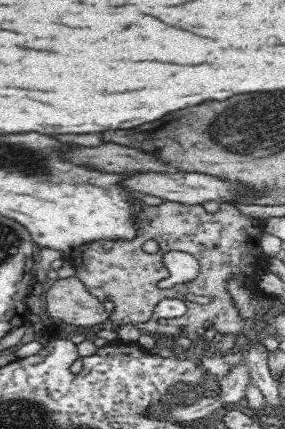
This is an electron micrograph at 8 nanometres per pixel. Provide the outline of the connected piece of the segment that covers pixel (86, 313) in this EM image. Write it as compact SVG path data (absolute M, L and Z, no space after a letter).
M76 277L57 279L43 294L43 311L53 318L63 320L65 324L78 330L94 327L95 324L104 322L108 316L103 303L87 292L83 283Z

